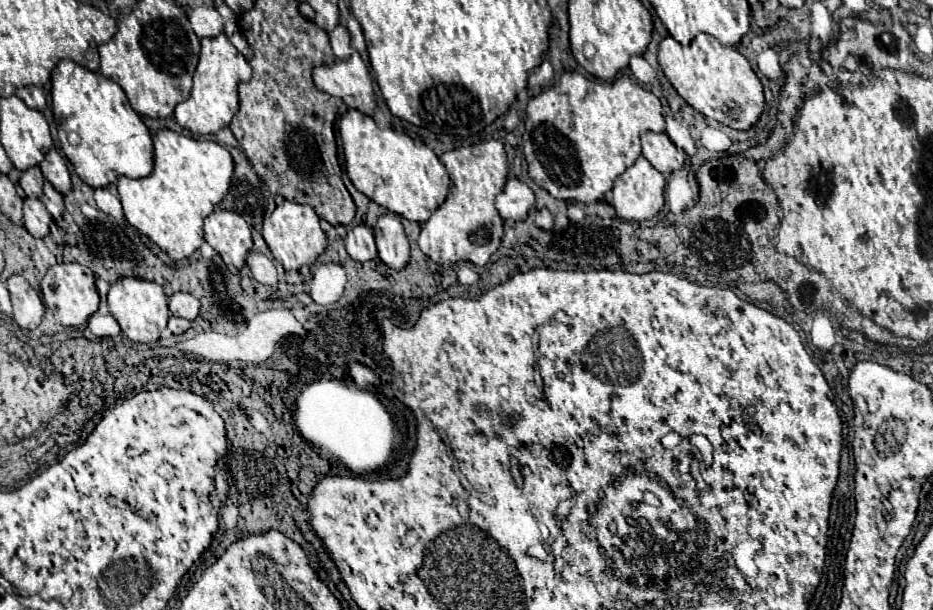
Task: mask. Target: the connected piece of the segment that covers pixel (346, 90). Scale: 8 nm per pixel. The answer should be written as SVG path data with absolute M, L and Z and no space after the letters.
M357 52L343 62L335 60L333 66L317 66L313 80L319 90L341 98L349 108L373 116L377 108L373 80Z

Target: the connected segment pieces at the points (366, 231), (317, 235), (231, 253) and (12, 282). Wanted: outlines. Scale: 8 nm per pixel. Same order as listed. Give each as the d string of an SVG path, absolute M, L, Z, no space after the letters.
M357 224L357 226L353 226L347 232L345 248L347 248L349 256L353 260L357 260L357 262L367 262L367 260L377 258L377 248L375 248L373 232L365 224Z
M276 196L277 206L273 214L263 222L263 238L273 254L273 258L285 268L285 270L299 270L301 266L311 266L317 262L317 258L327 248L325 232L319 226L319 216L315 210L307 204L295 204L282 196Z
M215 210L205 218L205 240L219 252L229 272L239 274L253 246L251 226L235 212Z
M13 274L7 280L7 290L11 292L13 312L15 312L13 318L19 324L19 328L25 332L35 330L41 324L41 318L45 314L45 306L39 292L35 292L29 286L29 282L19 274Z

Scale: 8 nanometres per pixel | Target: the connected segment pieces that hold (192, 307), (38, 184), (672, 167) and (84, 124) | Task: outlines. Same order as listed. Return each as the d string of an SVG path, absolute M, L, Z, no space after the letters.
M175 292L169 298L169 312L185 320L195 320L199 314L199 300L187 292Z
M33 166L33 168L25 170L21 174L19 184L29 198L41 198L41 194L43 194L43 174L41 174L39 166Z
M645 132L641 136L641 148L643 148L643 156L649 160L649 164L665 176L681 170L681 166L683 166L685 156L681 152L681 160L679 160L679 150L675 148L675 144L669 140L667 134Z
M61 60L51 74L51 108L60 144L79 178L91 188L115 184L121 176L145 178L153 170L153 140L141 116L131 108L123 88L73 60Z

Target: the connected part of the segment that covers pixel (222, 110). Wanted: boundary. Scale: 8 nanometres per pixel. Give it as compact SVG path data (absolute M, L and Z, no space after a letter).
M219 34L215 38L203 38L201 40L201 58L197 64L197 70L193 74L193 90L191 96L177 104L175 108L175 120L181 128L189 130L191 134L207 136L215 134L219 128L229 126L231 118L239 110L239 96L237 86L241 82L247 82L251 78L251 66L243 58L243 54L229 42L225 34Z

